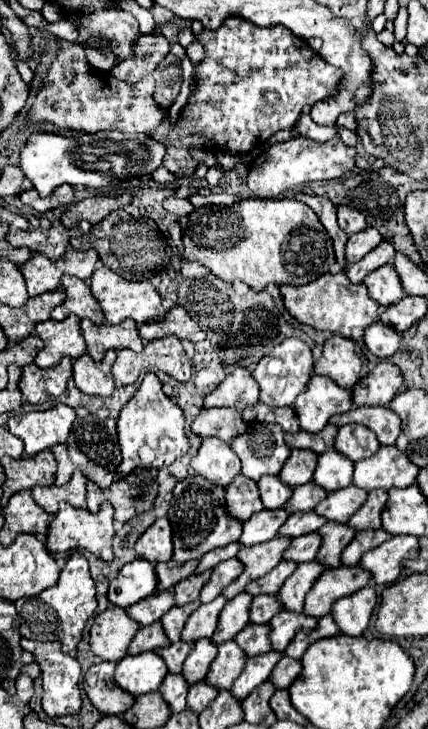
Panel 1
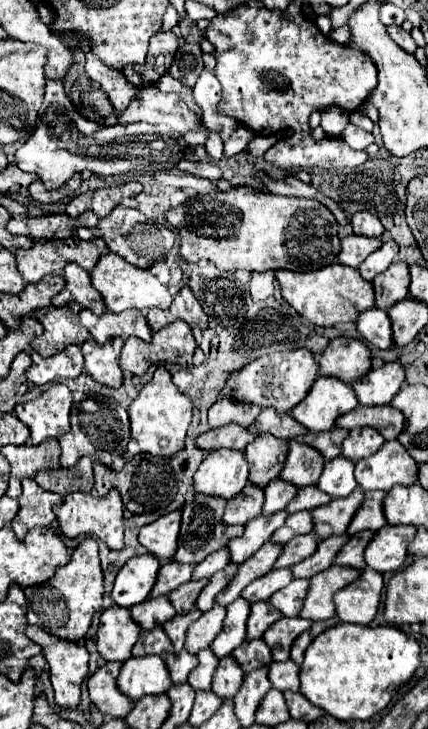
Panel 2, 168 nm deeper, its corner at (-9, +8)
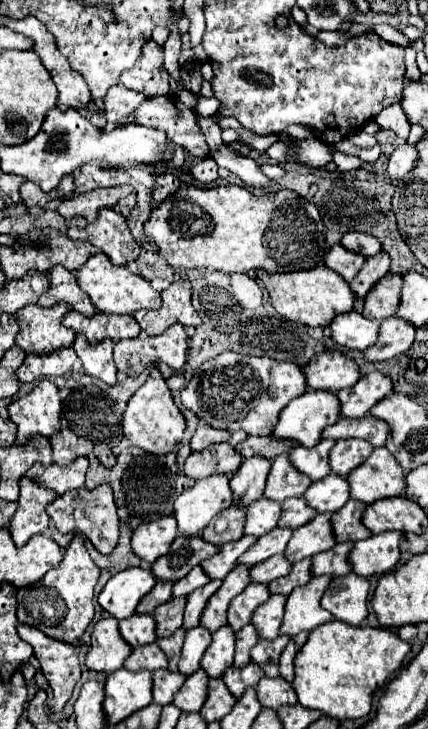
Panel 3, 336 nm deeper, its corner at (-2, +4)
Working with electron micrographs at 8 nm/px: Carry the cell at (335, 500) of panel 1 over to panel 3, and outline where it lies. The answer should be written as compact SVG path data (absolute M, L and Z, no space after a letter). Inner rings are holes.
M316 514L316 518L310 520L306 526L294 530L284 552L290 562L298 562L302 558L314 556L336 546L334 530L330 530L330 516L332 514Z

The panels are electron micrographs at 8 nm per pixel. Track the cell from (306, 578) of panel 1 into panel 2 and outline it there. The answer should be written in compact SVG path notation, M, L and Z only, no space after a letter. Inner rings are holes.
M291 580L289 586L281 588L277 594L269 598L271 606L275 606L283 616L295 618L301 610L301 602L305 600L309 582L307 580Z

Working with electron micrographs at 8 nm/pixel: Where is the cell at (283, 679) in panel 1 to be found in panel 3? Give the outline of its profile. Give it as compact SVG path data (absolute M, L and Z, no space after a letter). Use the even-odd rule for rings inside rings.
M282 676L278 678L262 678L256 686L256 692L258 692L258 700L262 706L268 706L268 708L280 708L284 704L296 704L296 694L294 694L294 688L290 682L282 680Z

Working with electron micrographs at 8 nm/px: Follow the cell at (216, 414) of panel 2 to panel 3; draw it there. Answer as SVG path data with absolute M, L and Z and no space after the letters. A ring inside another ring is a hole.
M200 424L198 430L196 430L196 434L194 434L192 440L190 440L190 448L192 448L194 452L198 452L198 450L204 450L204 448L216 444L216 442L228 442L228 444L236 446L236 444L242 442L246 436L248 436L248 434L242 434L240 430L236 430L236 432L230 432L230 430L214 430L214 426Z

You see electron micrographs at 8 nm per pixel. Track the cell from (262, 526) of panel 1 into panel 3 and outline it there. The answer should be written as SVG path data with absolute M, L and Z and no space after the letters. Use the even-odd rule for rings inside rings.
M246 534L246 536L242 536L242 538L236 540L236 542L224 544L216 556L208 558L206 562L202 562L202 568L206 570L206 574L208 574L212 580L214 580L214 578L220 578L220 580L222 580L230 570L236 568L238 558L240 558L250 546L254 546L256 540L258 540L258 538L250 538L250 536Z

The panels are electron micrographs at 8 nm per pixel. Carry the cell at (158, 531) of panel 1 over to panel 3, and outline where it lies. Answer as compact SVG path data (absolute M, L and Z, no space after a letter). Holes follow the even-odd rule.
M164 516L160 520L140 524L132 534L132 550L146 562L154 562L160 556L168 554L174 538L176 538L176 518Z

